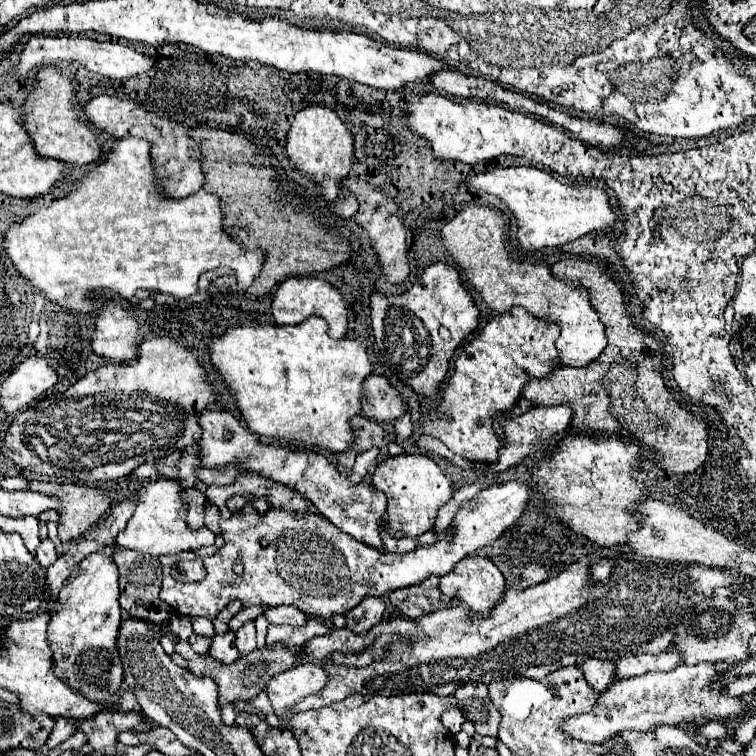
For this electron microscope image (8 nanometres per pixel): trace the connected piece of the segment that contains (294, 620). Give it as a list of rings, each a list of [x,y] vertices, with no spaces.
[[[292,605],[270,607],[270,609],[264,611],[264,615],[270,621],[270,625],[284,625],[284,623],[288,623],[288,625],[298,627],[298,625],[304,625],[306,623],[306,615],[300,609],[292,607]]]

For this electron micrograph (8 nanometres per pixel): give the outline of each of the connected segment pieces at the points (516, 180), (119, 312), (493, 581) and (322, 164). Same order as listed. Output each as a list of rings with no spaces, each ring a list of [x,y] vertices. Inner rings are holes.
[[[496,167],[468,179],[466,185],[492,193],[508,205],[518,223],[518,241],[528,251],[556,247],[592,231],[604,231],[620,219],[604,189],[590,183],[562,183],[548,171],[536,167]]]
[[[110,305],[96,321],[92,349],[100,357],[114,361],[132,361],[136,351],[136,319],[120,305]]]
[[[464,557],[454,573],[440,577],[440,591],[446,597],[466,597],[472,611],[488,615],[494,603],[502,597],[506,583],[502,573],[486,557]],[[472,595],[472,597],[470,597]]]
[[[310,105],[294,115],[294,123],[286,137],[286,153],[290,161],[316,183],[324,185],[324,179],[332,179],[340,185],[354,163],[354,139],[330,107]]]

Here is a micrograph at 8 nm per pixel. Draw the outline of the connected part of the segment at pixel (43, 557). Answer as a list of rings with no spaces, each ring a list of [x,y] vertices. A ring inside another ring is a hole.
[[[46,539],[46,541],[42,541],[42,543],[38,545],[38,549],[36,549],[36,559],[38,559],[38,563],[40,563],[42,567],[48,567],[48,565],[52,565],[52,563],[58,559],[56,547],[54,547],[54,543],[52,543],[50,539]]]

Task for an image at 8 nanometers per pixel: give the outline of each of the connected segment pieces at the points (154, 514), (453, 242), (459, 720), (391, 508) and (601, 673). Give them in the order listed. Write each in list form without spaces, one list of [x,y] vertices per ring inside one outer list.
[[[158,479],[154,483],[138,489],[138,507],[130,517],[126,529],[116,537],[116,543],[124,549],[134,549],[150,555],[178,555],[182,551],[196,551],[204,545],[214,545],[214,533],[206,527],[192,529],[186,519],[180,517],[180,509],[186,505],[182,501],[180,483],[174,479]]]
[[[466,205],[450,223],[444,225],[442,239],[446,249],[452,253],[454,263],[462,267],[462,275],[474,285],[474,289],[496,313],[520,305],[532,315],[560,325],[560,337],[556,341],[560,351],[560,365],[584,367],[594,361],[604,351],[608,339],[604,323],[600,323],[600,317],[590,303],[588,289],[552,277],[550,267],[510,259],[504,245],[504,233],[506,219],[498,209]]]
[[[450,709],[450,711],[446,711],[446,713],[442,715],[443,725],[447,729],[450,729],[452,733],[458,733],[464,721],[465,721],[465,718],[462,714],[462,711],[460,711],[460,709]]]
[[[396,455],[388,457],[372,475],[372,487],[380,489],[388,497],[386,521],[388,531],[394,537],[418,537],[432,529],[438,509],[446,505],[454,495],[454,483],[442,473],[442,469],[426,455]]]
[[[594,657],[594,659],[586,659],[578,667],[582,667],[586,681],[596,691],[606,691],[616,681],[616,665],[612,661],[602,661]]]

